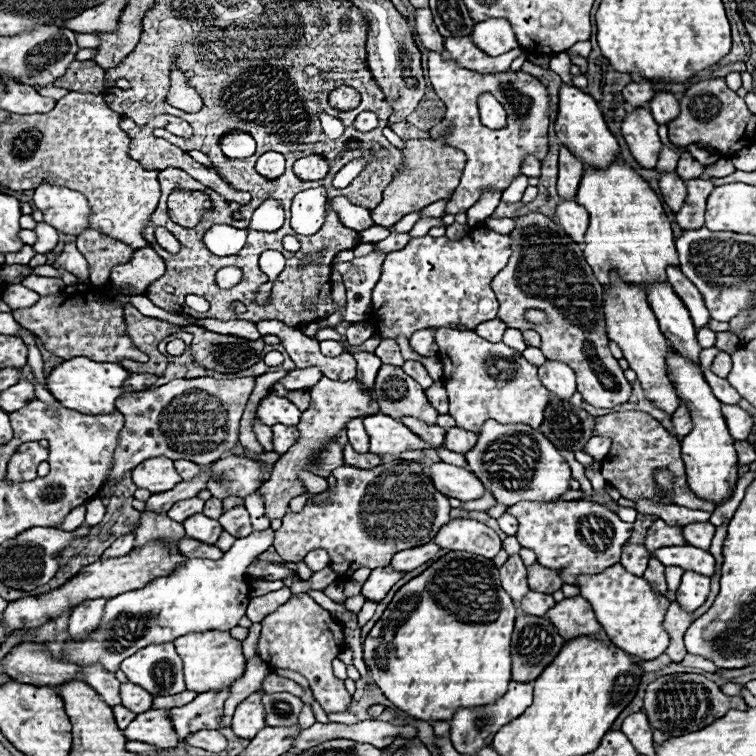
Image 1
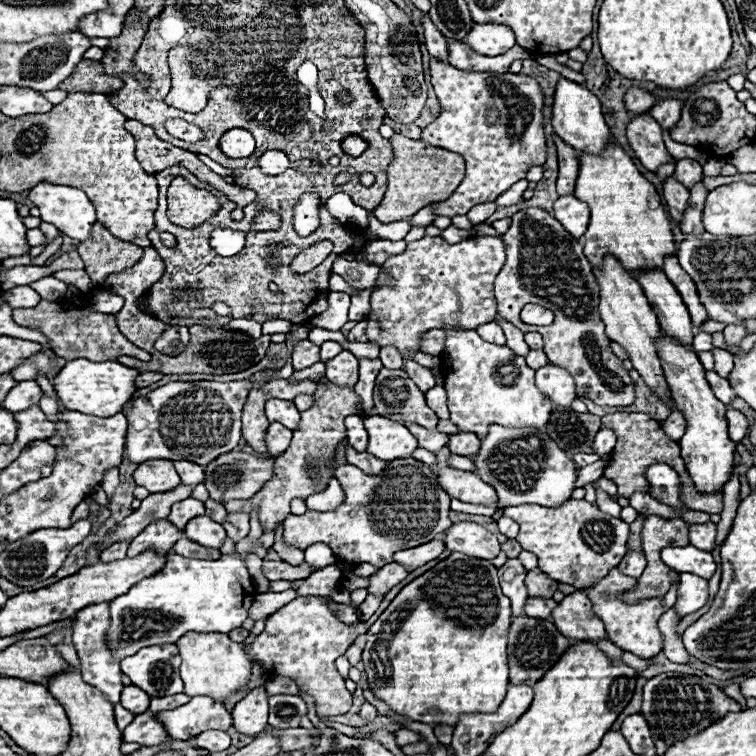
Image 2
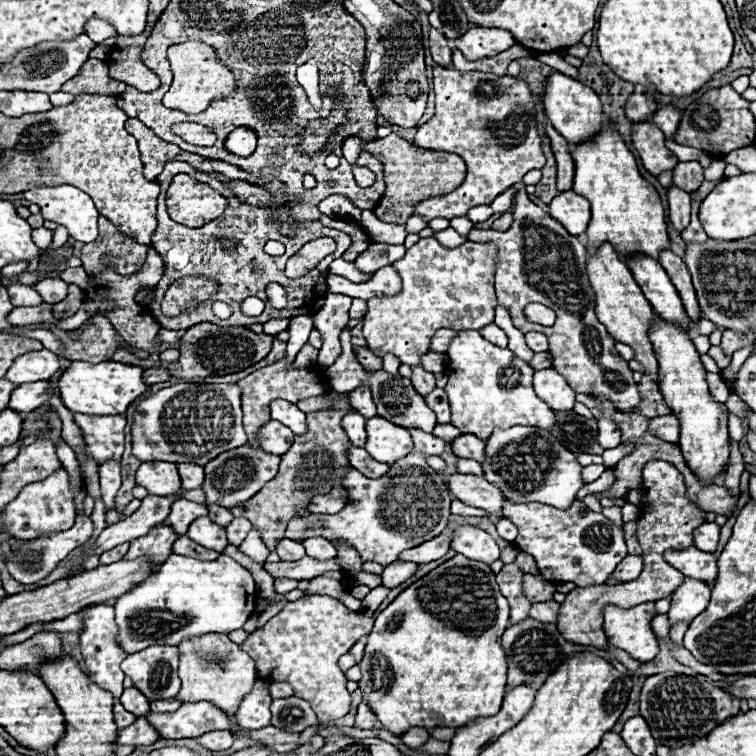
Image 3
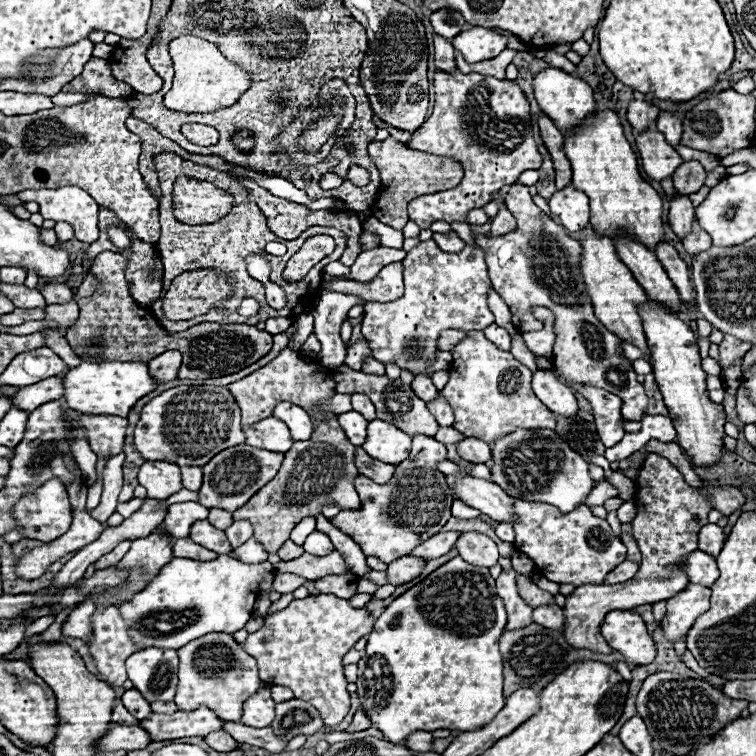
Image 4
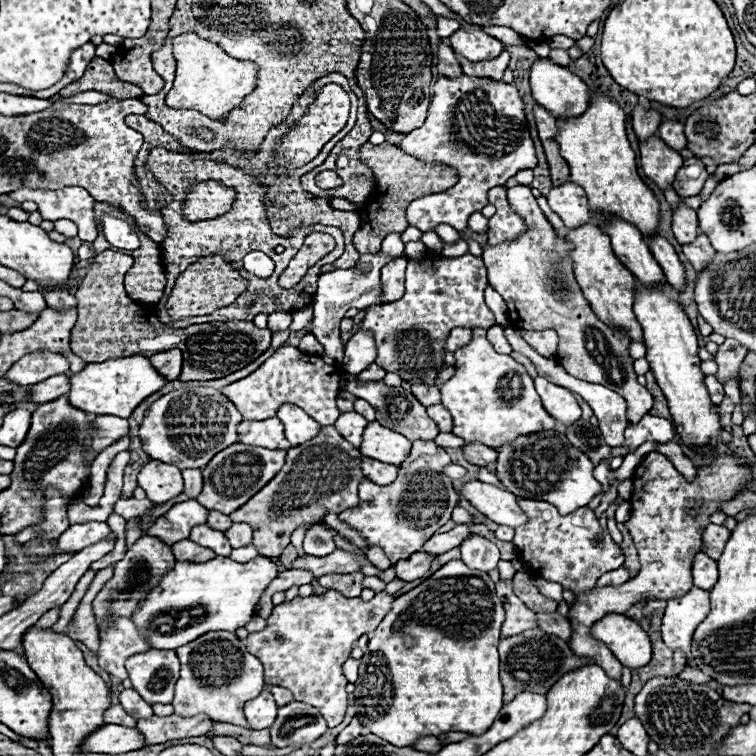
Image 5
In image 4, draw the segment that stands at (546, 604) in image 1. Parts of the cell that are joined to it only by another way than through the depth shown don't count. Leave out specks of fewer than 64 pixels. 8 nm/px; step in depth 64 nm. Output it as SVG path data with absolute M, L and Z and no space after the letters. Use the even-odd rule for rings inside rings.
M548 604L548 606L534 608L532 620L536 624L542 624L544 628L552 628L552 630L562 630L564 628L564 612L558 604Z

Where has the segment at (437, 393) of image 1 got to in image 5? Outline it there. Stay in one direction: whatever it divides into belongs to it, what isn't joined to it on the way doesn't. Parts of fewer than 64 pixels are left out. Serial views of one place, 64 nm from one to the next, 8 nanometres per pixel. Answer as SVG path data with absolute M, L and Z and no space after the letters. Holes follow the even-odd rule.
M442 404L428 406L428 416L430 416L432 420L436 420L436 424L438 424L438 428L440 428L442 432L450 432L450 430L452 430L452 416L450 416L450 412L448 412Z

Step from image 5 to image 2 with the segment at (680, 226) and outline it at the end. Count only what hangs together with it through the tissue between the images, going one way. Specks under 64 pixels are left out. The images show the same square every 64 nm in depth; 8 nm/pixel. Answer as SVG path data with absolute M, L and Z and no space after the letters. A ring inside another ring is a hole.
M674 176L666 178L664 180L664 200L668 204L668 210L670 210L670 216L680 222L682 220L682 214L684 214L684 208L686 208L686 202L688 202L688 188L684 188Z

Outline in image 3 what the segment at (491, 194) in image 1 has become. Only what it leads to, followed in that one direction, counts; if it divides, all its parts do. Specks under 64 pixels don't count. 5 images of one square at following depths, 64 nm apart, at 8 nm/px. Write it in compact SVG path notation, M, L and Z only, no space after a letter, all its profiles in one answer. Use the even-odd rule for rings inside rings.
M482 204L482 206L474 206L474 208L470 208L468 218L470 218L474 224L478 224L478 222L488 220L492 214L494 214L494 212L492 212L492 208L490 208L490 206L486 206L486 204Z

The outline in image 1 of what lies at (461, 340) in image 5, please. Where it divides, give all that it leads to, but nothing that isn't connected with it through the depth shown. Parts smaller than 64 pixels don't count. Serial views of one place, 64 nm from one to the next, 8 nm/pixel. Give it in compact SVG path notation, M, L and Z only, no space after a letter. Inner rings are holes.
M426 328L426 330L418 330L410 336L410 348L420 354L420 356L436 356L438 352L438 346L434 342L434 336L432 336L432 330Z

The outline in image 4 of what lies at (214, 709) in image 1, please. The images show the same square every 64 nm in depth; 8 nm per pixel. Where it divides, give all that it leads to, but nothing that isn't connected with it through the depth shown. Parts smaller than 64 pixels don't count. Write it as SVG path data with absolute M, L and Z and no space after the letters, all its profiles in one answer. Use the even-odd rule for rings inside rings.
M200 706L192 712L176 712L176 714L156 714L148 716L140 722L152 736L152 742L174 740L174 738L190 738L190 736L206 736L214 730L222 730L224 720L218 718L210 708Z

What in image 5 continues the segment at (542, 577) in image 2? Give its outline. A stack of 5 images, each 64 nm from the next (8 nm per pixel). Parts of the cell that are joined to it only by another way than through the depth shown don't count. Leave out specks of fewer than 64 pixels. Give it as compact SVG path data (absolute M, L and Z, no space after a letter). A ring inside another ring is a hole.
M516 572L516 576L514 576L514 592L534 612L554 612L558 608L556 600L546 598L546 596L542 596L538 592L538 588L532 584L532 578L526 572Z

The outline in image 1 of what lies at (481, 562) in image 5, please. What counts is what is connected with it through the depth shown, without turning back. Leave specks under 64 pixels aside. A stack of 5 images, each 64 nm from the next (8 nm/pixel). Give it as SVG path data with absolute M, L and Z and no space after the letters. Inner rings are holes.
M470 518L450 520L438 530L434 542L446 550L466 550L486 558L494 558L502 548L502 540L492 528Z

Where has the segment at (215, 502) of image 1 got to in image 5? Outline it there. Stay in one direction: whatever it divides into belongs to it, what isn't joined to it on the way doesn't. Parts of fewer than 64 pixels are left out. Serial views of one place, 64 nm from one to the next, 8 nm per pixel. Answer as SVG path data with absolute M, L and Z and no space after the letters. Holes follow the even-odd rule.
M210 512L206 524L208 524L210 528L214 528L214 530L226 532L226 528L230 528L232 520L230 520L230 516L226 516L226 514L222 514L222 512Z

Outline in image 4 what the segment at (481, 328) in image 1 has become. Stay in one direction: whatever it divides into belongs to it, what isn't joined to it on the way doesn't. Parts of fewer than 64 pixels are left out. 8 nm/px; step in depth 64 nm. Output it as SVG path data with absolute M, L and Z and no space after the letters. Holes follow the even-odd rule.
M490 324L488 328L484 328L484 336L486 336L490 342L494 342L498 348L510 350L510 336L508 336L508 332L506 332L504 328L500 328L500 326L496 326L496 324Z

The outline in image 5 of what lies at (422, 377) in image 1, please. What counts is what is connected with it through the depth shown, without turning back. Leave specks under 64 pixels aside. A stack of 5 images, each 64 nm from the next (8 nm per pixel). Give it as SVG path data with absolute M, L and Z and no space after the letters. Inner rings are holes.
M412 384L412 394L424 404L424 406L430 406L430 404L438 404L440 402L440 390L436 386L428 386L428 384Z

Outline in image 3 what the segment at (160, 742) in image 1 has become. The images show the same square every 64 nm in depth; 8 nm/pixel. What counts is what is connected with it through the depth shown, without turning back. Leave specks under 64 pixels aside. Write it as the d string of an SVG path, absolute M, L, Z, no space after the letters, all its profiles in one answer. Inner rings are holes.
M140 716L136 718L134 724L122 728L118 732L118 738L116 738L116 744L122 746L122 744L130 744L130 746L150 746L154 742L160 740L160 734L156 732L156 728L148 722L146 716Z

